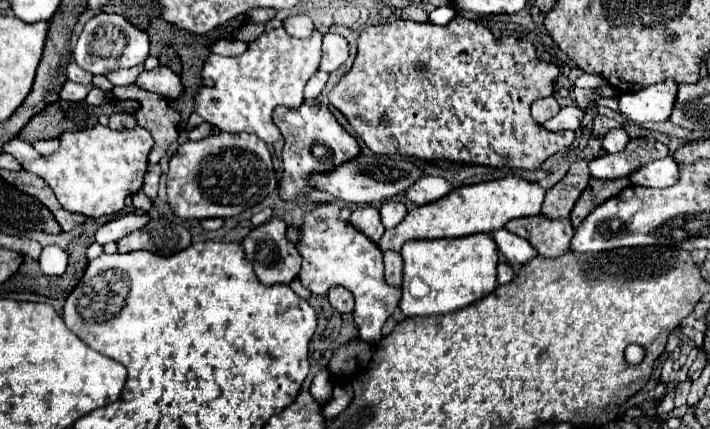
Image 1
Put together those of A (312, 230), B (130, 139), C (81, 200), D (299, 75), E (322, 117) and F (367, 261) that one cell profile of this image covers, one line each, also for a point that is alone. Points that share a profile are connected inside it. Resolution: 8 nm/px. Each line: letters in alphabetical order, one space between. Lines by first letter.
A F
B C
D
E

